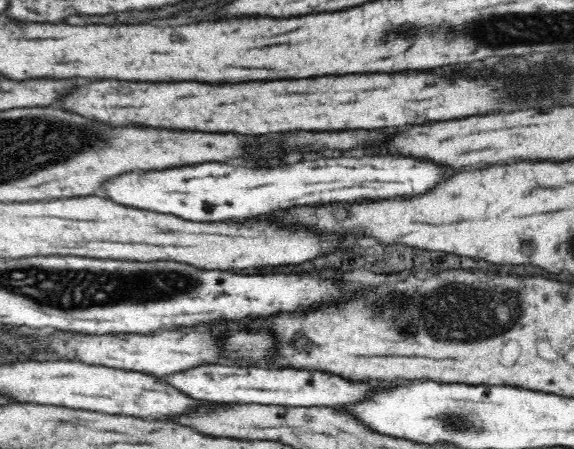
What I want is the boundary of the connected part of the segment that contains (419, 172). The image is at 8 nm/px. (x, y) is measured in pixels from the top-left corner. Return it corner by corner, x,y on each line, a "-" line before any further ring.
363,156
363,158
317,158
317,160
303,160
295,164
283,164
275,168
235,168
231,164
221,162
205,162
195,166
181,166
169,170
149,170
149,172
127,172
103,182
103,190
107,198
117,204
133,206
141,210
161,212
161,214
175,214
183,220
191,222
225,222
225,220
245,220
251,216
265,216
277,210
287,210
293,206
321,206
321,204
357,204
365,200
385,200
385,198
415,198
435,188
441,180
449,178
451,168
439,166
429,160
417,160
411,156

